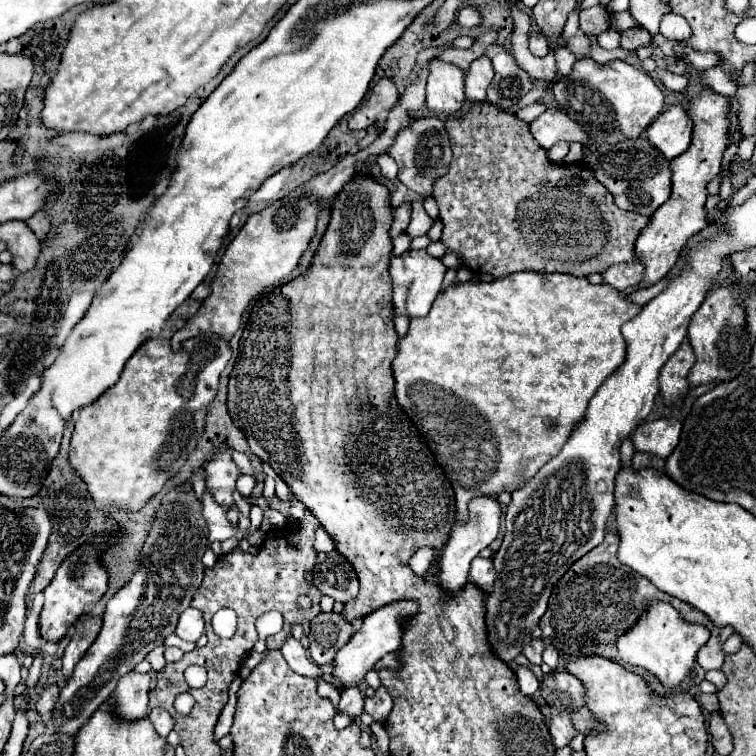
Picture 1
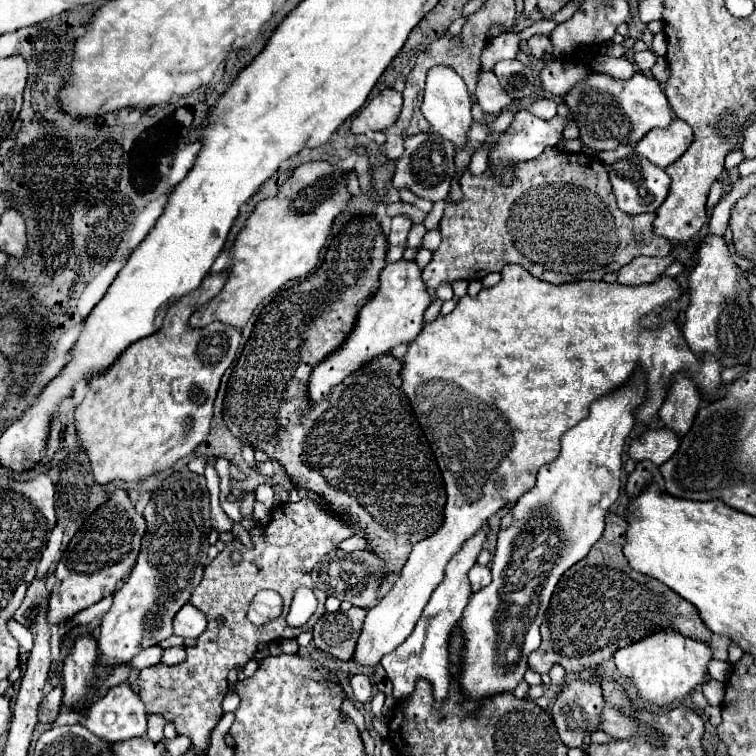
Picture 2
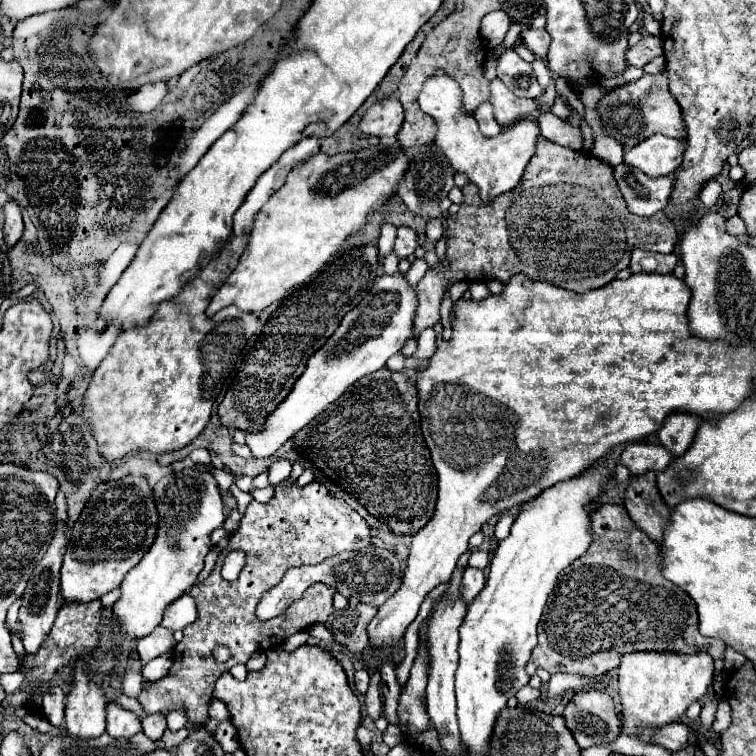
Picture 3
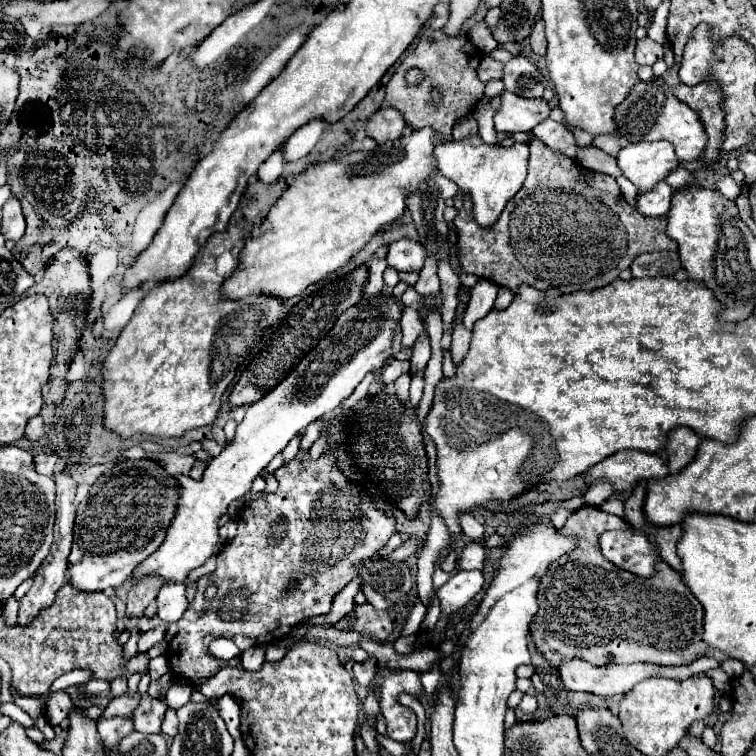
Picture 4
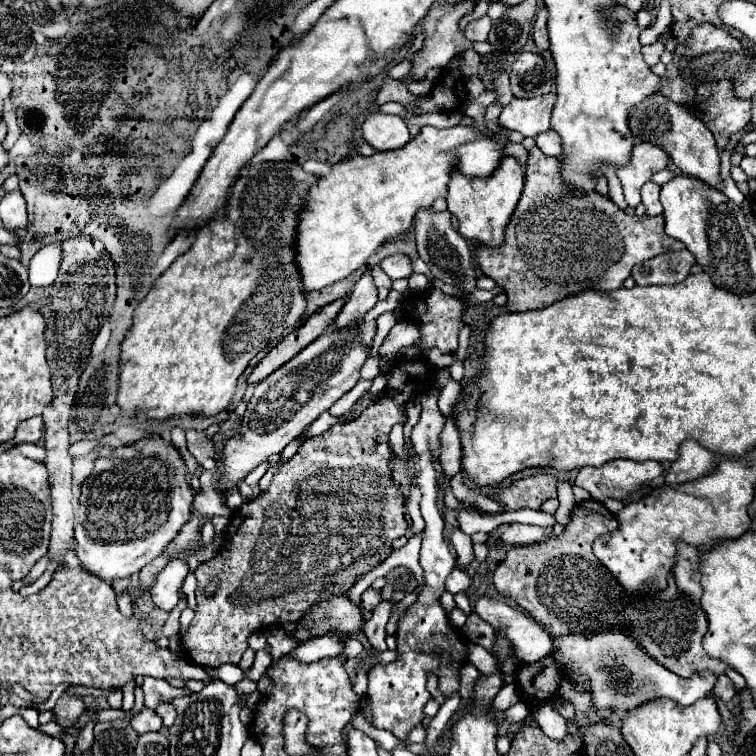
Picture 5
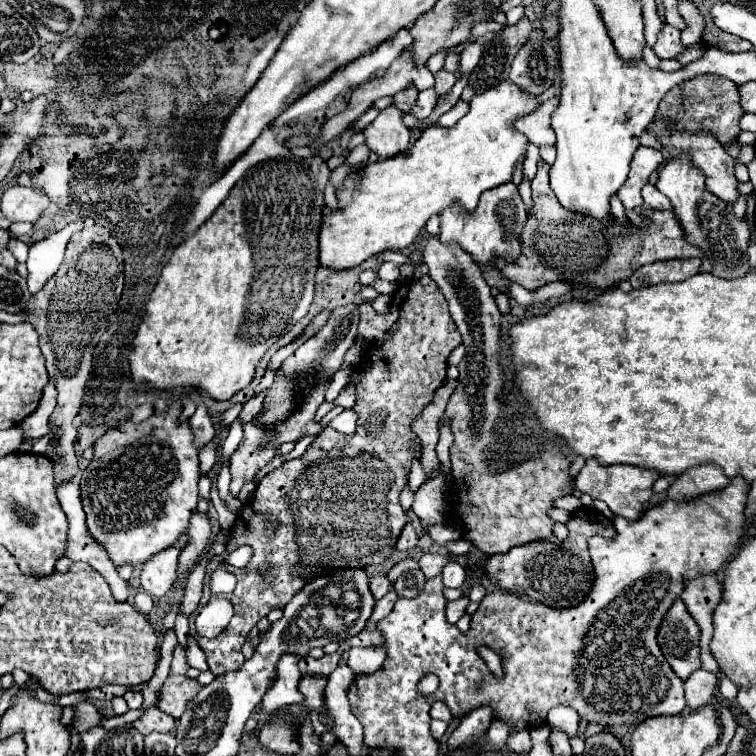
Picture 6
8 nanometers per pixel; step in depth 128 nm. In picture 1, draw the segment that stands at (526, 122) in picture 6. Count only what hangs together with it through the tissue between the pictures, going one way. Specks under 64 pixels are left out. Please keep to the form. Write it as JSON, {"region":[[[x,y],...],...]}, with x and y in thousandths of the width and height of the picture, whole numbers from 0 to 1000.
{"region":[[[635,74],[632,79],[627,79],[622,93],[616,95],[616,130],[624,135],[643,135],[643,119],[651,108],[651,101],[653,93],[646,74]]]}

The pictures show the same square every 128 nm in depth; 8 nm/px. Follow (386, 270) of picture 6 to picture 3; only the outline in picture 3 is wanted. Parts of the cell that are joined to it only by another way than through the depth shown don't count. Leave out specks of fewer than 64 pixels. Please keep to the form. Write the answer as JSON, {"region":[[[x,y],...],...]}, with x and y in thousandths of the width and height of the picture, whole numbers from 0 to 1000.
{"region":[[[529,299],[524,320],[521,320],[521,336],[526,339],[526,344],[545,339],[550,333],[550,328],[556,328],[550,307],[542,304],[542,302],[537,302],[537,299]]]}

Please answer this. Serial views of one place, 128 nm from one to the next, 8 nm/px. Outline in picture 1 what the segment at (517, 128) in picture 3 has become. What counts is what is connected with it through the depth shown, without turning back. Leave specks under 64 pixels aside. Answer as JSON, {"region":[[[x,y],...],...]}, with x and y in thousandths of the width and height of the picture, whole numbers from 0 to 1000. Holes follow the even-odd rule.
{"region":[[[574,79],[563,111],[563,140],[579,156],[601,156],[616,140],[614,95],[585,79]],[[725,143],[717,153],[712,153],[709,161],[701,164],[701,175],[714,190],[714,196],[720,198],[730,196],[741,185],[770,188],[770,190],[778,188],[778,180],[772,177],[772,172],[759,159],[754,159],[749,148],[735,143]]]}

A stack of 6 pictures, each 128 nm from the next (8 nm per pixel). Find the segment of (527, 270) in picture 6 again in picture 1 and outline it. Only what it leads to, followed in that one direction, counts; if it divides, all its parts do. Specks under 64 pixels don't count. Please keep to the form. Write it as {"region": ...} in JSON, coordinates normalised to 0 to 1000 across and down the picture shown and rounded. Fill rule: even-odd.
{"region":[[[643,135],[627,138],[614,153],[593,156],[587,167],[595,180],[601,209],[593,230],[574,246],[574,262],[587,296],[582,317],[590,325],[590,333],[606,336],[619,357],[627,362],[651,362],[653,368],[685,357],[717,362],[746,360],[775,368],[786,360],[799,360],[799,354],[807,354],[810,349],[844,344],[839,323],[860,288],[820,278],[812,270],[812,259],[786,235],[786,228],[775,214],[730,214],[722,198],[704,183],[698,164]],[[741,257],[754,257],[754,265],[772,262],[788,280],[778,288],[767,286],[770,280],[759,283],[757,278],[746,283],[741,280],[738,267],[749,259]],[[720,259],[733,262],[728,275],[714,272]],[[741,312],[765,323],[762,336],[749,339]]]}

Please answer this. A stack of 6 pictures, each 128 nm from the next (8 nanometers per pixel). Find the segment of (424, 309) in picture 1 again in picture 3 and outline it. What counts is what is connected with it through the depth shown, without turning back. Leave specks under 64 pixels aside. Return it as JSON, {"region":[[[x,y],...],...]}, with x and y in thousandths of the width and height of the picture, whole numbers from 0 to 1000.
{"region":[[[529,360],[521,365],[508,362],[497,368],[487,392],[481,392],[481,397],[452,421],[450,431],[431,450],[431,455],[410,471],[402,495],[389,505],[384,521],[365,537],[362,545],[354,548],[354,553],[347,556],[341,569],[325,571],[325,587],[331,587],[336,606],[347,608],[362,603],[362,598],[381,579],[392,577],[392,571],[426,548],[479,497],[508,487],[513,474],[521,471],[534,458],[534,452],[548,444],[545,426],[550,402],[550,386],[545,378],[540,378]]]}

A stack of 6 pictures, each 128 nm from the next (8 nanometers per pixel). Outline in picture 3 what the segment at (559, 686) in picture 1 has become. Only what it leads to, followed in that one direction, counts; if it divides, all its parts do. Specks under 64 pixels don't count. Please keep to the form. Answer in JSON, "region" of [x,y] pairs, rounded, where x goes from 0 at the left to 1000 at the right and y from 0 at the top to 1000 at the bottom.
{"region":[[[796,913],[759,918],[746,937],[746,950],[767,989],[807,984],[820,974],[820,950],[812,939],[812,929]]]}

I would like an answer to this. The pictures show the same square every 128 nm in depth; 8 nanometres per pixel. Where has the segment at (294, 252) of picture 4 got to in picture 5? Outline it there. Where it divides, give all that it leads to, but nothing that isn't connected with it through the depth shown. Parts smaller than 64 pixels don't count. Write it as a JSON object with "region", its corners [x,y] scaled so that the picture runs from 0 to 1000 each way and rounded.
{"region":[[[632,164],[624,167],[598,167],[590,172],[561,167],[550,183],[545,183],[534,196],[516,201],[497,201],[495,206],[463,206],[447,214],[434,233],[426,233],[423,241],[407,254],[405,270],[397,283],[394,296],[394,344],[399,378],[402,384],[426,384],[474,357],[484,344],[516,315],[537,310],[553,278],[569,275],[577,262],[590,259],[595,228],[608,225],[619,235],[646,235],[661,220],[661,212],[669,206],[667,196],[675,188],[675,180],[667,167],[653,180],[638,177]]]}

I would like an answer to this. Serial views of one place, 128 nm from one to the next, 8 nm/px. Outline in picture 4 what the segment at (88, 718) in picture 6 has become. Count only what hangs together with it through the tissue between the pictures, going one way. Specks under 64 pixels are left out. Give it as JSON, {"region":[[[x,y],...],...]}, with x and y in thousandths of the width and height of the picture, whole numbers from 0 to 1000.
{"region":[[[85,913],[66,918],[61,923],[61,950],[63,950],[66,960],[79,960],[79,955],[95,942],[95,937],[98,937],[98,931]]]}

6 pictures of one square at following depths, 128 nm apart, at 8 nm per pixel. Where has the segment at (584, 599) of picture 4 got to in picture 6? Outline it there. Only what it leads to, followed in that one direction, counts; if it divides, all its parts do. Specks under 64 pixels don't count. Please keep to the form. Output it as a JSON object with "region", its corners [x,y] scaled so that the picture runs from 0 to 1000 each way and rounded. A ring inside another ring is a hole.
{"region":[[[767,672],[749,690],[754,706],[746,717],[701,717],[693,722],[680,722],[669,733],[653,733],[640,743],[640,757],[664,778],[664,780],[685,780],[683,786],[712,794],[722,802],[751,804],[765,799],[783,775],[786,751],[778,733],[778,714],[788,706],[802,709],[812,706],[810,688],[791,680],[786,672]],[[894,794],[884,807],[878,823],[873,825],[870,852],[884,878],[902,899],[907,899],[918,886],[926,884],[923,847],[926,831],[921,820],[907,810],[905,796]]]}

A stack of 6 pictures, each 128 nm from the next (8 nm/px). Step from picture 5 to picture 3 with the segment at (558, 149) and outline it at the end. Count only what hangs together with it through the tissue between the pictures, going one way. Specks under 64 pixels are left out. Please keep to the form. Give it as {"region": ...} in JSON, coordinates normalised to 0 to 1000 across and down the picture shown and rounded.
{"region":[[[717,148],[712,153],[712,167],[714,167],[714,177],[720,183],[725,183],[728,188],[751,193],[757,198],[767,198],[770,193],[770,175],[759,167],[754,167],[751,161],[735,156],[730,148]]]}

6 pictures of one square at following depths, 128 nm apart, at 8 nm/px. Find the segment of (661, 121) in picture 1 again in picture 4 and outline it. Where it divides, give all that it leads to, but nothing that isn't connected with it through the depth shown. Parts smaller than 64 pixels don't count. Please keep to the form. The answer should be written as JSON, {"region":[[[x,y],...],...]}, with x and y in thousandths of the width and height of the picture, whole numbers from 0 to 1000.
{"region":[[[844,188],[817,201],[823,230],[844,249],[844,257],[868,246],[886,225],[897,220],[897,209],[886,188]]]}

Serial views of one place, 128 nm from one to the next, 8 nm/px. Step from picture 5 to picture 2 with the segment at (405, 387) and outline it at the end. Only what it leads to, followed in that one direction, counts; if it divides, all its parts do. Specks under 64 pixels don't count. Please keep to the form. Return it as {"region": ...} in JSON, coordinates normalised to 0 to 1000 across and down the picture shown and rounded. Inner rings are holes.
{"region":[[[402,656],[397,664],[378,664],[360,675],[357,690],[352,696],[336,696],[331,701],[333,728],[325,725],[315,712],[302,717],[294,730],[270,751],[270,765],[259,783],[254,786],[251,796],[270,810],[275,828],[272,836],[259,844],[259,852],[254,857],[246,857],[246,873],[233,881],[206,878],[201,884],[193,884],[183,894],[183,921],[188,923],[193,942],[214,944],[222,955],[233,958],[233,968],[241,974],[249,974],[254,979],[254,989],[262,995],[270,995],[278,968],[294,950],[294,926],[299,921],[302,907],[302,889],[310,881],[323,881],[336,865],[341,852],[354,852],[373,844],[392,844],[397,836],[413,833],[421,817],[431,810],[429,783],[415,783],[421,791],[418,812],[410,815],[410,820],[397,831],[384,831],[378,825],[378,812],[384,807],[384,796],[389,783],[397,775],[407,775],[415,780],[415,772],[410,767],[410,754],[415,746],[431,735],[434,730],[444,728],[447,720],[463,709],[474,706],[474,698],[455,683],[439,677],[437,669],[426,667],[423,661],[415,661],[410,656]],[[315,725],[320,733],[320,743],[310,749],[304,743],[304,730]],[[341,780],[362,780],[376,791],[376,810],[370,817],[349,825],[336,828],[328,817],[328,799],[339,788]]]}

